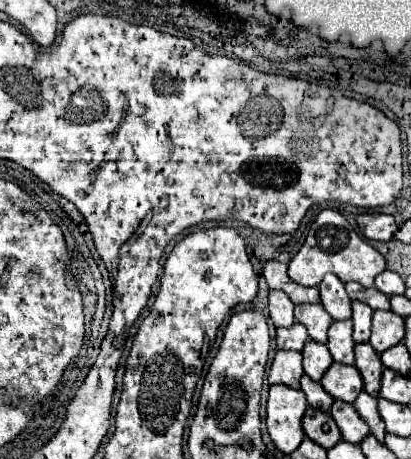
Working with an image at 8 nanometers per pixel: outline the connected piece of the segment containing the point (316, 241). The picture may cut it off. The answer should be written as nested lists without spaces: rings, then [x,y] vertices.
[[[325,209],[317,215],[313,221],[309,235],[299,249],[299,253],[289,261],[289,277],[305,287],[315,287],[323,281],[325,273],[335,273],[343,283],[357,281],[363,287],[373,287],[373,279],[385,269],[385,259],[379,251],[375,251],[355,229],[349,225],[349,221],[333,211]]]

